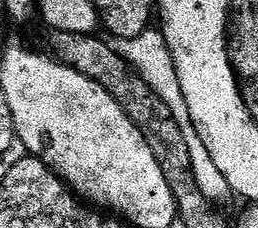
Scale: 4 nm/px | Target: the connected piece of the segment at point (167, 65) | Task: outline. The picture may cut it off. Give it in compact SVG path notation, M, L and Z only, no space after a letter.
M161 28L145 29L143 33L132 39L116 37L113 38L112 44L116 52L129 63L131 69L142 76L144 83L148 83L148 87L152 87L152 91L156 91L156 95L160 95L164 103L168 103L168 111L172 111L176 123L180 123L180 131L184 131L184 143L188 147L188 155L192 155L192 171L196 187L200 187L200 191L211 203L231 200L228 179L224 179L220 167L216 167L212 155L208 155L208 147L204 147L204 139L200 139L192 123L192 115L188 115L188 102L184 99L184 90L180 88L180 75L176 75L176 63L172 63L172 51L168 51L168 43L164 39Z

